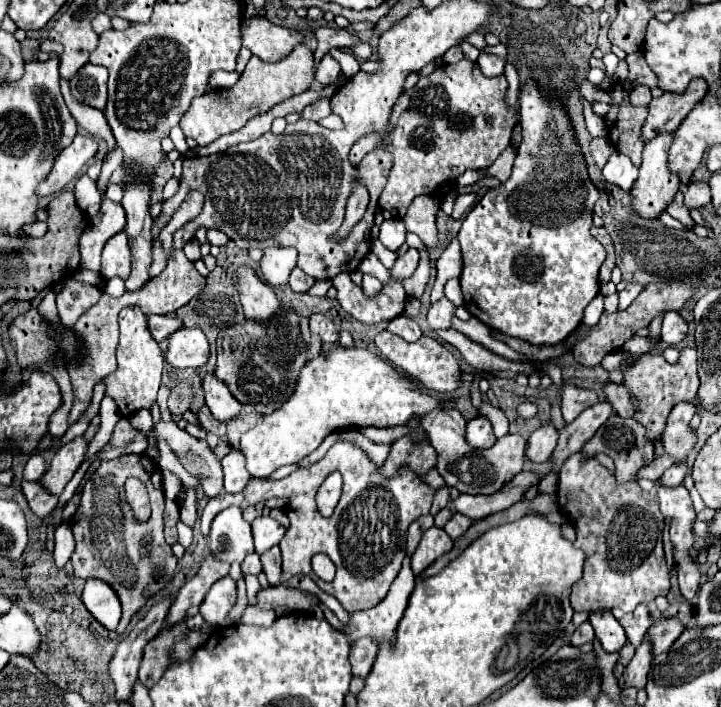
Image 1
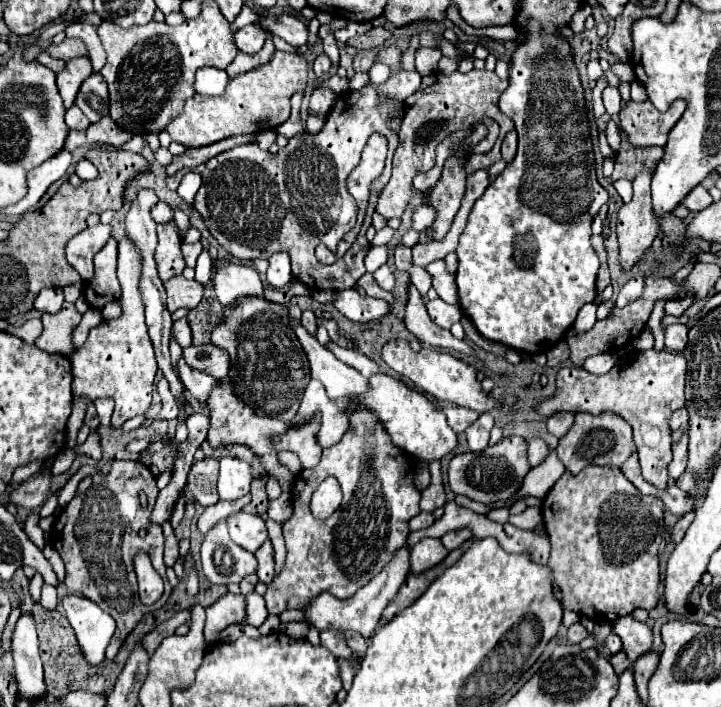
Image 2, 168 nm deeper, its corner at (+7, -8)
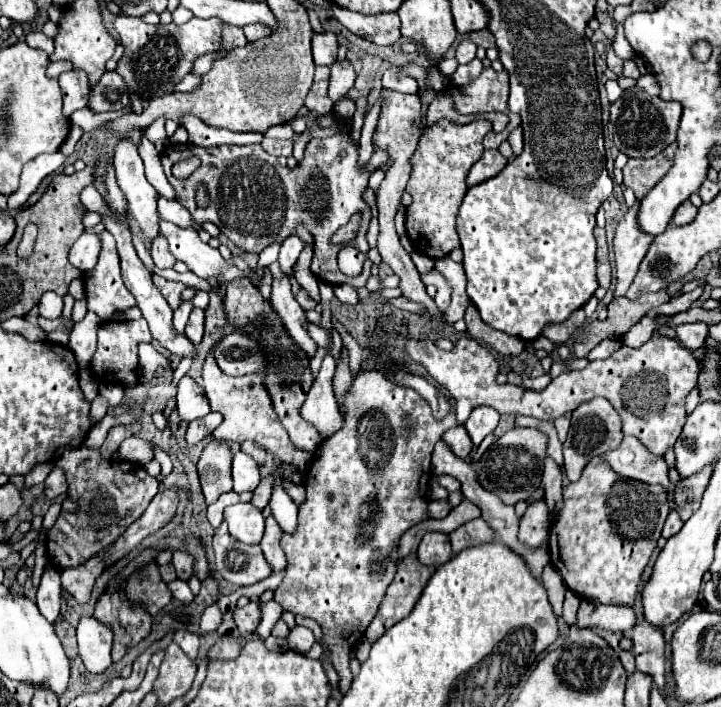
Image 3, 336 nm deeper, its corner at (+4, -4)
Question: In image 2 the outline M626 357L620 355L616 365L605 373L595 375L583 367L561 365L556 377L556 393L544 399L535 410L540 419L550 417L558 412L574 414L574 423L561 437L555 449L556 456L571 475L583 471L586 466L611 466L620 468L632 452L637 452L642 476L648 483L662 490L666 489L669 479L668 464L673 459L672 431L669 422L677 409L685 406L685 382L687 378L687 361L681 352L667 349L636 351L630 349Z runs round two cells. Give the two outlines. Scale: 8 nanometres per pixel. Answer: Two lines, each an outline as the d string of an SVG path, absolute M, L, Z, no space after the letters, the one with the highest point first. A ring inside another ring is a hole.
M630 349L630 352L626 357L620 355L619 361L605 375L589 373L583 367L561 365L555 380L556 393L535 405L535 410L541 415L540 419L549 418L558 412L585 412L592 415L599 415L603 411L617 413L632 427L642 476L648 483L662 490L666 489L668 464L673 459L673 429L669 422L673 413L685 406L687 361L681 352L667 349Z
M603 411L599 415L578 412L574 414L574 423L561 437L555 449L556 456L571 475L583 471L586 466L611 466L620 468L632 452L636 452L632 427L612 411Z

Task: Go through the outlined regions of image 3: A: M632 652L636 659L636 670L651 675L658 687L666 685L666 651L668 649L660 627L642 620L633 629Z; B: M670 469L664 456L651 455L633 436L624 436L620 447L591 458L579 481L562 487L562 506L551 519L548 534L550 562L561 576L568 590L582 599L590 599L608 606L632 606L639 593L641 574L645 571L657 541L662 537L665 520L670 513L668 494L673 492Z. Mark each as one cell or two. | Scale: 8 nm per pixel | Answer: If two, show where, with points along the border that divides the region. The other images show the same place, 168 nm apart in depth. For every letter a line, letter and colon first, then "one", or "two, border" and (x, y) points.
A: one
B: two, border (602, 456), (613, 469), (624, 477), (649, 484), (658, 484), (669, 492)

